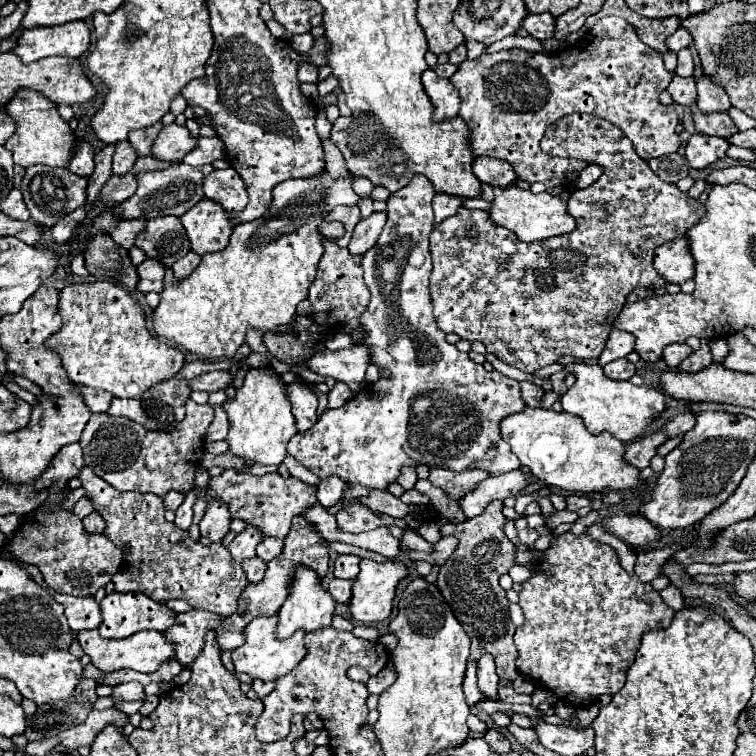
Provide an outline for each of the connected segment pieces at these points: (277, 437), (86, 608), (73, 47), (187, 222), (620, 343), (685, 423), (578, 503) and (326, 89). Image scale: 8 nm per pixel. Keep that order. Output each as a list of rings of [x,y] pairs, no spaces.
[[[248,370],[244,384],[236,390],[236,396],[226,400],[222,408],[230,422],[230,432],[226,436],[230,454],[262,466],[278,466],[284,460],[286,444],[298,430],[294,426],[294,414],[286,398],[284,384],[278,382],[276,372]]]
[[[52,592],[52,596],[54,596],[54,600],[58,600],[64,606],[68,624],[74,634],[78,634],[80,630],[86,630],[86,628],[90,630],[90,628],[100,626],[100,606],[94,600],[94,596],[74,598],[74,596],[58,594],[58,592]]]
[[[66,22],[60,26],[34,26],[22,30],[16,40],[14,54],[24,62],[34,62],[46,56],[70,56],[78,58],[90,46],[90,30],[86,22]]]
[[[202,198],[182,216],[182,224],[190,238],[192,250],[198,254],[218,252],[226,248],[232,232],[232,224],[226,210],[218,208],[214,200],[206,198]]]
[[[614,328],[606,340],[606,348],[602,352],[602,356],[598,358],[598,364],[604,366],[616,358],[624,358],[634,350],[634,336],[630,336],[630,332],[622,332],[618,328]]]
[[[678,414],[674,418],[670,418],[662,428],[660,432],[666,434],[666,438],[674,438],[674,436],[680,436],[680,434],[686,434],[690,428],[694,428],[694,414]]]
[[[570,494],[568,498],[568,510],[578,510],[578,508],[584,508],[584,506],[592,506],[592,496],[588,494]]]
[[[330,75],[326,79],[320,81],[317,86],[318,86],[318,92],[320,97],[324,97],[331,92],[333,92],[339,85],[338,80]]]

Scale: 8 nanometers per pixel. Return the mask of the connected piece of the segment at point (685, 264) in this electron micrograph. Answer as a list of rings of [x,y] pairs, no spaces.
[[[678,236],[656,248],[654,270],[672,284],[682,284],[694,276],[694,260],[688,252],[686,236]]]

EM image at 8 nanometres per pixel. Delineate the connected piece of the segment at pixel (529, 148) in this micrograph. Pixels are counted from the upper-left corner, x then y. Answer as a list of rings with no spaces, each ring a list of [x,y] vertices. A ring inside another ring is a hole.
[[[606,16],[594,24],[594,28],[574,46],[566,46],[560,52],[542,54],[542,52],[528,52],[528,50],[500,50],[494,54],[482,54],[476,60],[464,60],[458,70],[450,76],[450,82],[458,88],[462,106],[460,118],[468,126],[468,142],[474,156],[492,156],[502,158],[512,164],[516,174],[526,182],[542,182],[548,188],[554,186],[568,186],[578,180],[578,174],[586,168],[586,162],[572,160],[572,158],[558,158],[544,154],[540,150],[540,140],[544,130],[562,116],[572,112],[586,112],[598,118],[604,118],[618,126],[630,140],[636,154],[642,160],[658,158],[680,148],[680,136],[676,134],[678,114],[674,106],[662,106],[658,100],[660,92],[668,88],[672,80],[672,72],[664,68],[662,56],[648,48],[638,34],[634,32],[632,24],[618,16]]]

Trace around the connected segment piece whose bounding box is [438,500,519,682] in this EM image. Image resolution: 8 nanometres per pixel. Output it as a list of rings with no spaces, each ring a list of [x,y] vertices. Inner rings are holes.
[[[492,500],[484,512],[476,518],[470,518],[466,522],[454,524],[446,522],[440,526],[442,536],[456,536],[460,540],[454,554],[442,564],[438,574],[438,588],[444,594],[446,602],[450,604],[454,616],[466,630],[466,634],[472,640],[470,648],[470,662],[478,662],[478,656],[492,654],[496,664],[496,672],[499,678],[505,678],[514,682],[519,672],[514,666],[518,652],[514,648],[514,624],[510,620],[510,602],[506,598],[506,592],[498,584],[498,578],[506,574],[516,564],[516,546],[506,538],[504,534],[504,514],[502,514],[502,502]]]

